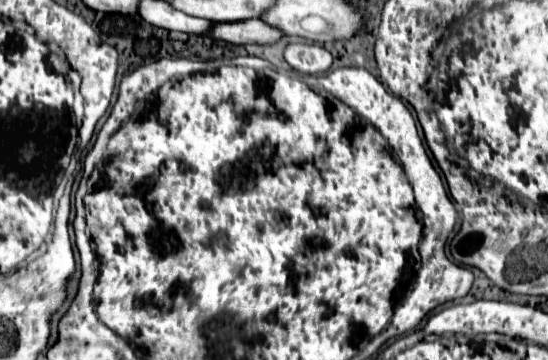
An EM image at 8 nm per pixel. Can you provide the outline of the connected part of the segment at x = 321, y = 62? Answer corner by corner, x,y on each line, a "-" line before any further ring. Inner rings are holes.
290,43
284,51
288,65
300,73
324,73
332,65
332,55
320,45

